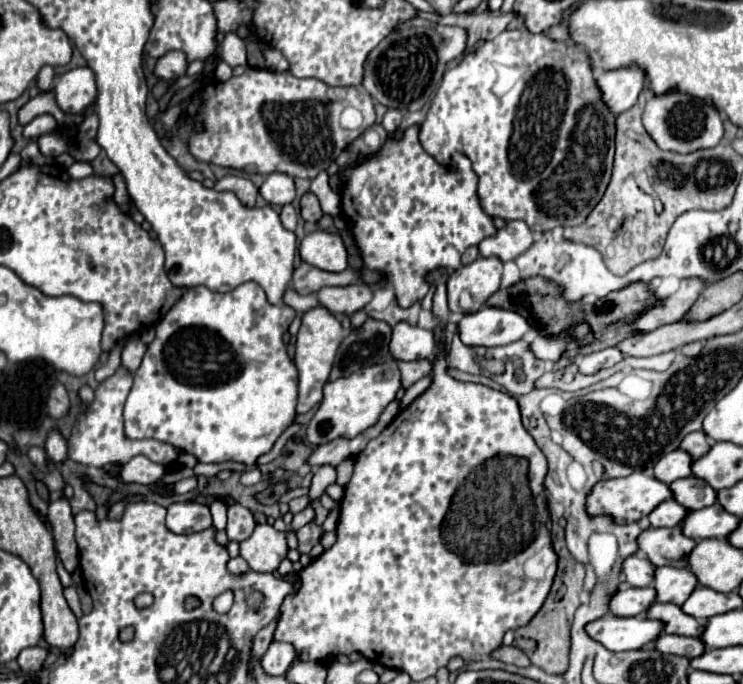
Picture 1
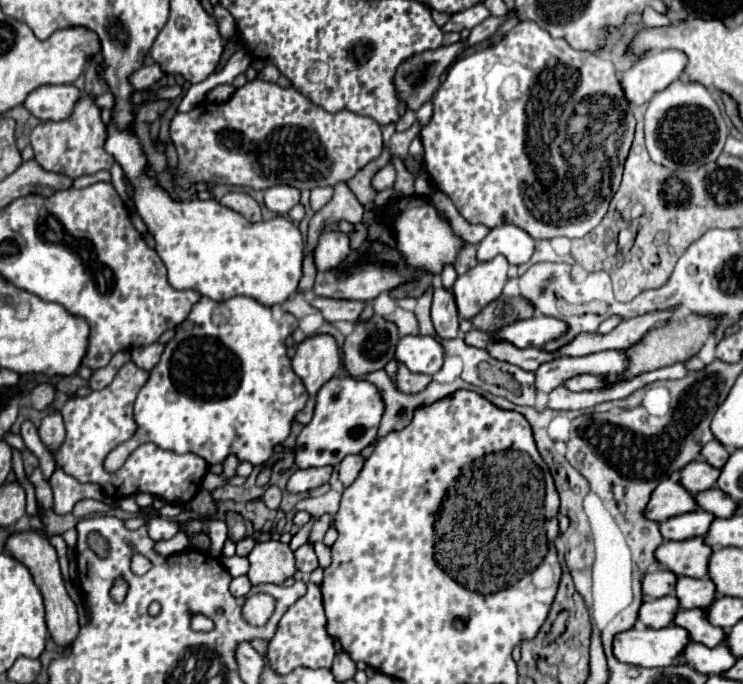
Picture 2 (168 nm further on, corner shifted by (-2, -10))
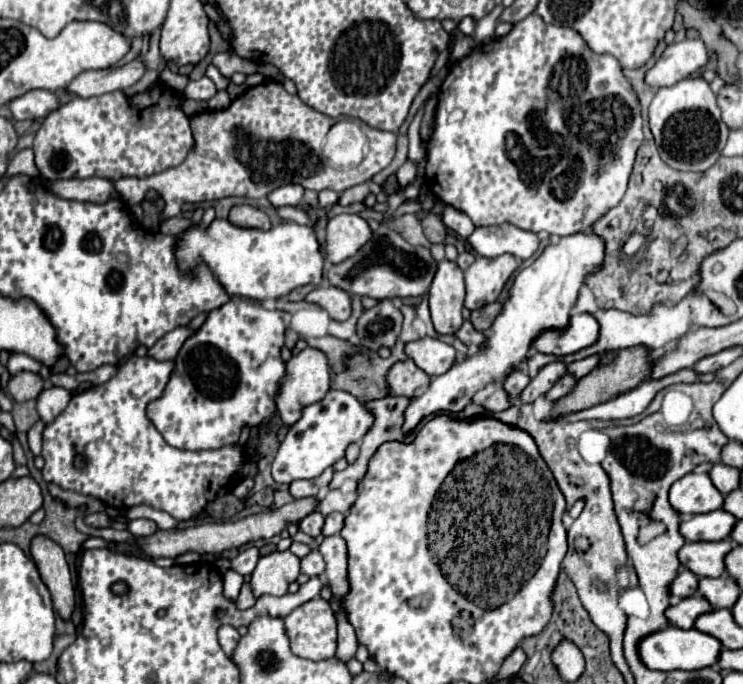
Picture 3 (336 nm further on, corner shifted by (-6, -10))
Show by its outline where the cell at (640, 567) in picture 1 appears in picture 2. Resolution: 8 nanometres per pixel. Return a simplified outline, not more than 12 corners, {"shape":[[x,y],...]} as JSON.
{"shape":[[670,570],[648,572],[642,590],[650,598],[674,594],[678,576]]}

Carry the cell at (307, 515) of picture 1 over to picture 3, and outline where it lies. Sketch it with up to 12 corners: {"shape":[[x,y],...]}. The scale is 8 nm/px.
{"shape":[[332,512],[324,520],[322,536],[342,530],[344,514]]}

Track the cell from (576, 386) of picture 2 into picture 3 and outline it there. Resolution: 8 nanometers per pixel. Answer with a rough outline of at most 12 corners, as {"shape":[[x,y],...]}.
{"shape":[[566,374],[546,392],[550,400],[560,400],[574,390],[578,378]]}

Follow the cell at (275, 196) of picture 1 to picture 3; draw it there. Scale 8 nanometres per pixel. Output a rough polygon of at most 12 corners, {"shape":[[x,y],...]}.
{"shape":[[288,184],[270,192],[274,208],[298,206],[302,186]]}

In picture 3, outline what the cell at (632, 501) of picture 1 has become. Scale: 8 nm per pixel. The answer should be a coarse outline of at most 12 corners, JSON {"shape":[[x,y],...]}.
{"shape":[[686,474],[670,486],[680,516],[722,508],[708,474]]}

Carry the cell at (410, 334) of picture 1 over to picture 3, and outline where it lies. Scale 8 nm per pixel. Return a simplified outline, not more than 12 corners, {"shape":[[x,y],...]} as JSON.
{"shape":[[430,336],[408,342],[404,352],[428,376],[454,364],[456,350]]}

